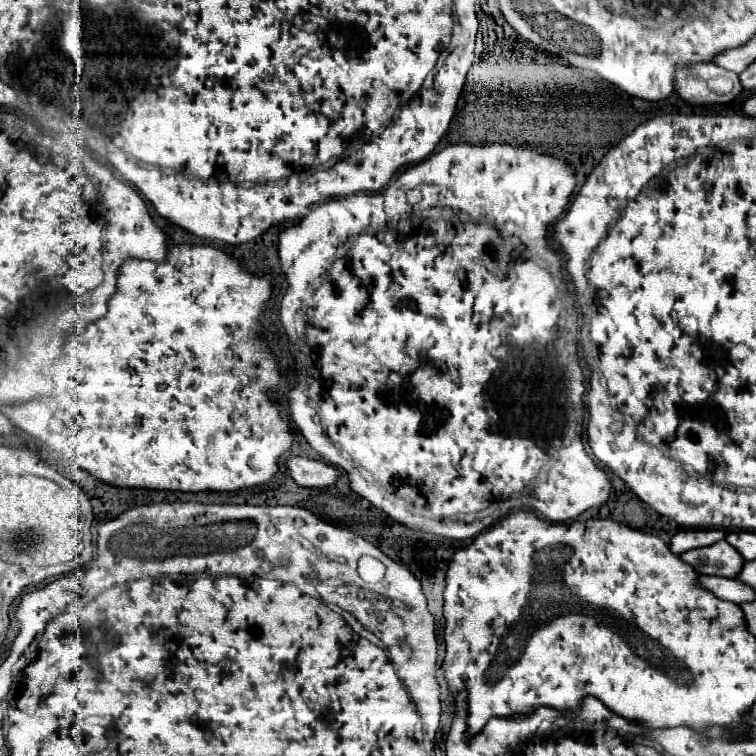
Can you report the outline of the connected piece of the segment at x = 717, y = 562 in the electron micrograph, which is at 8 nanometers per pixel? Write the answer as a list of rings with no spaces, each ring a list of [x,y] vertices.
[[[722,540],[720,544],[712,544],[710,548],[686,552],[680,558],[706,576],[736,578],[744,566],[744,558],[740,556],[740,552],[736,552],[736,548],[732,548],[726,540]]]

